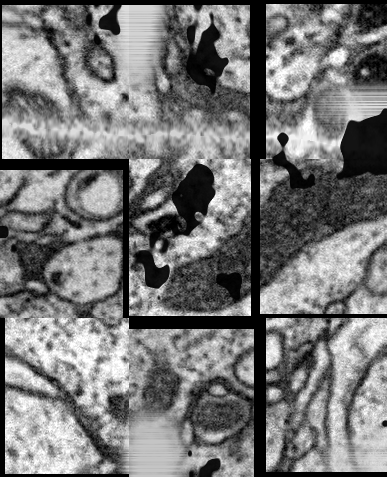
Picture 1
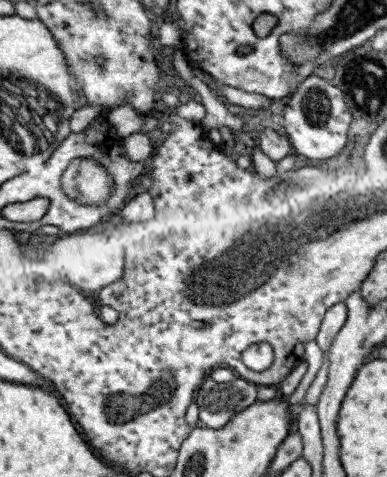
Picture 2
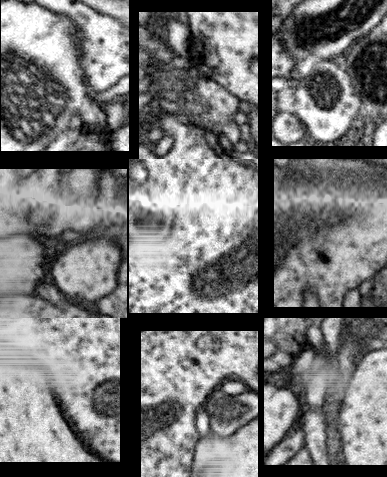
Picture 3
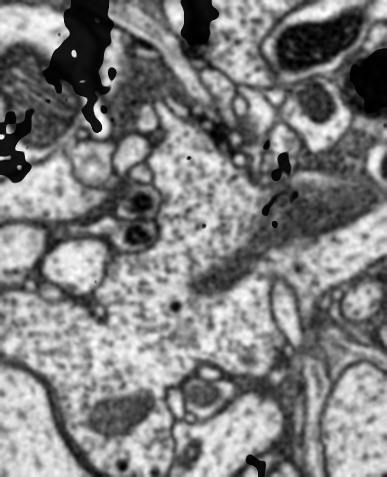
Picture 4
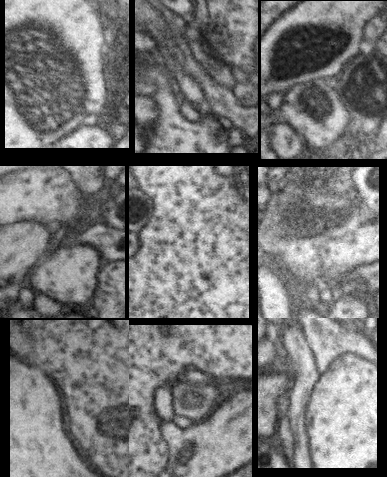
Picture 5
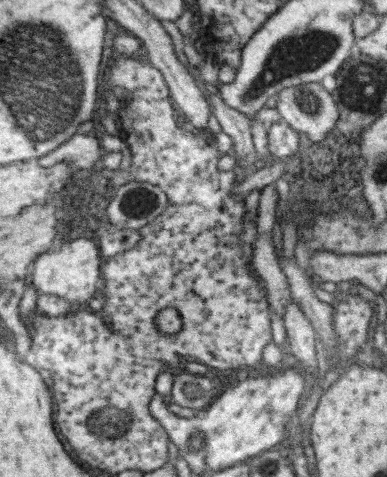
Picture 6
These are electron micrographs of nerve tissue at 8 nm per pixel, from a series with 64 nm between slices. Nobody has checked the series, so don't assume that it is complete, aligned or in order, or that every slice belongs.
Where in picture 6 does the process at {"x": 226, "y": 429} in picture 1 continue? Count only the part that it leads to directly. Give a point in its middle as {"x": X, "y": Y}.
{"x": 192, "y": 391}

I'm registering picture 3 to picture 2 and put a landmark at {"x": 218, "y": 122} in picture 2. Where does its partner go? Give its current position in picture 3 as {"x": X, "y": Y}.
{"x": 227, "y": 132}

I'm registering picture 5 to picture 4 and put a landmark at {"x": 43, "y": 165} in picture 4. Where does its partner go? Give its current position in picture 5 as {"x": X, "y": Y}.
{"x": 39, "y": 172}

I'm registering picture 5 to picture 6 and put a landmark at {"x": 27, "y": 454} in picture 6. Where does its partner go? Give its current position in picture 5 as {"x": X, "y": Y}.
{"x": 36, "y": 456}

